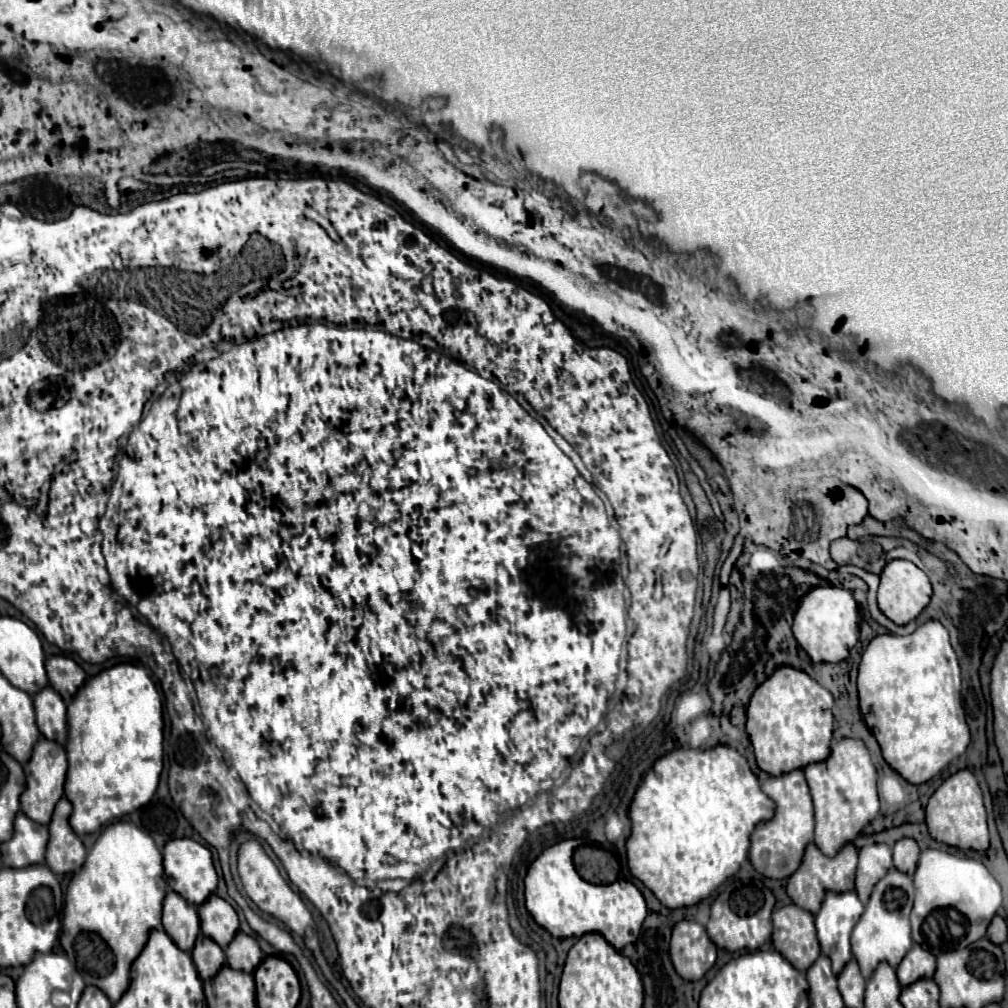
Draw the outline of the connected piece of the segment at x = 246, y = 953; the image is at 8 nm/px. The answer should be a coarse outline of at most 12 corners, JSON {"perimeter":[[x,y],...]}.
{"perimeter":[[239,931],[227,945],[229,967],[253,973],[263,953]]}

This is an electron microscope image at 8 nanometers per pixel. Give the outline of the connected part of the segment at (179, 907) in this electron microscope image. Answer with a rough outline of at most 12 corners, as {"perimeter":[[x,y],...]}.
{"perimeter":[[169,891],[163,927],[191,951],[201,929],[197,907]]}

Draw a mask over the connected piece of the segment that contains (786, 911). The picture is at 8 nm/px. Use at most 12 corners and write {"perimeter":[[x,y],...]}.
{"perimeter":[[775,909],[773,947],[805,973],[821,955],[815,917]]}

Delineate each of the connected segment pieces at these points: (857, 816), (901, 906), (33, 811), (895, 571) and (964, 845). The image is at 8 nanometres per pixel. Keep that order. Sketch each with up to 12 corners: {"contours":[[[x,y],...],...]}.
{"contours":[[[857,739],[833,741],[805,777],[813,843],[837,855],[879,815],[877,771]],[[891,867],[851,933],[865,979],[913,945],[913,879]],[[41,737],[25,765],[21,809],[47,825],[63,797],[65,749]],[[911,561],[885,565],[879,609],[907,625],[931,601],[929,577]],[[969,769],[931,795],[935,841],[987,851],[983,795]]]}

